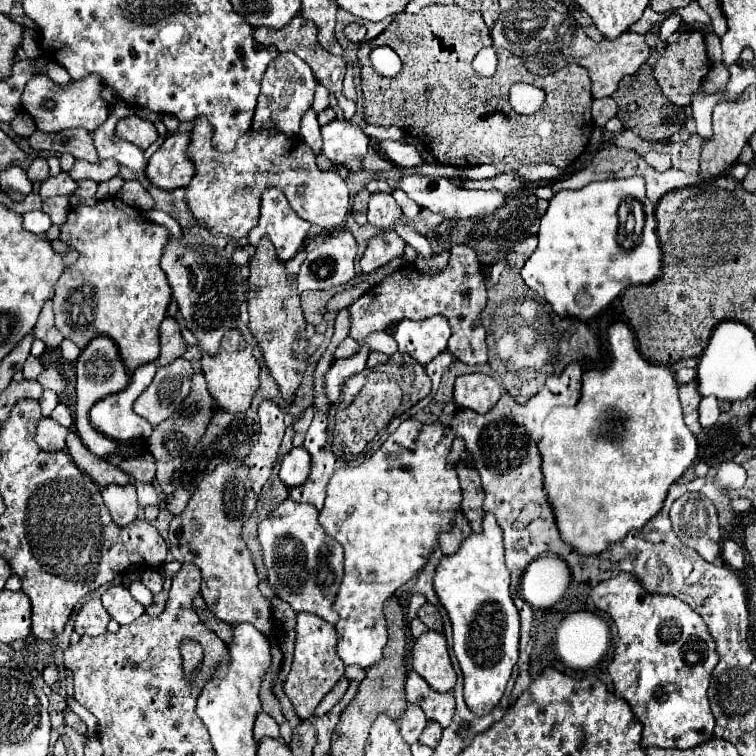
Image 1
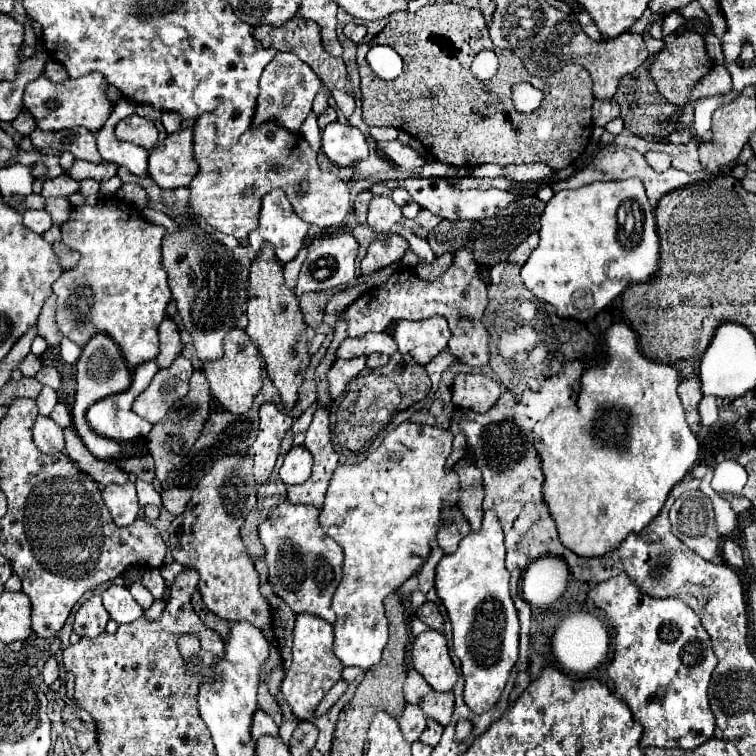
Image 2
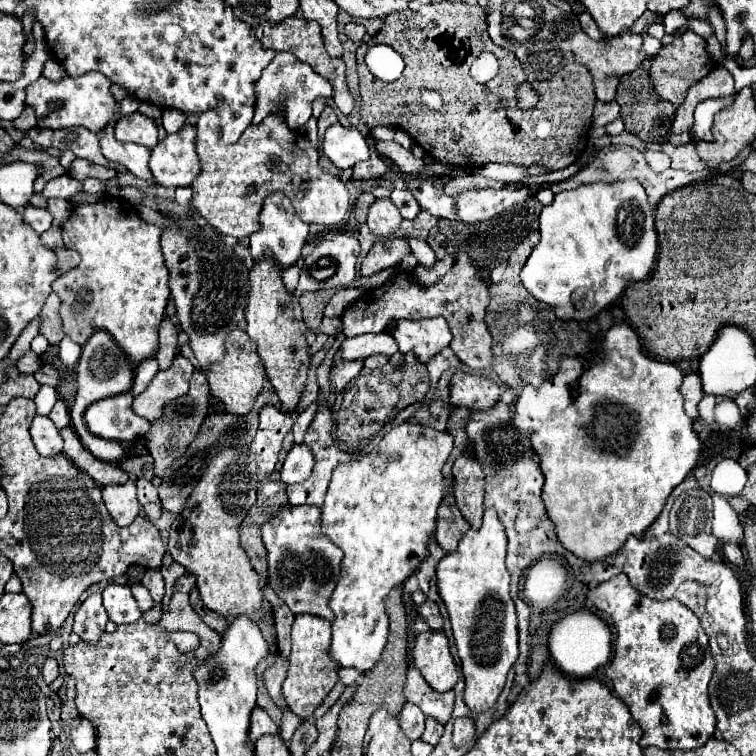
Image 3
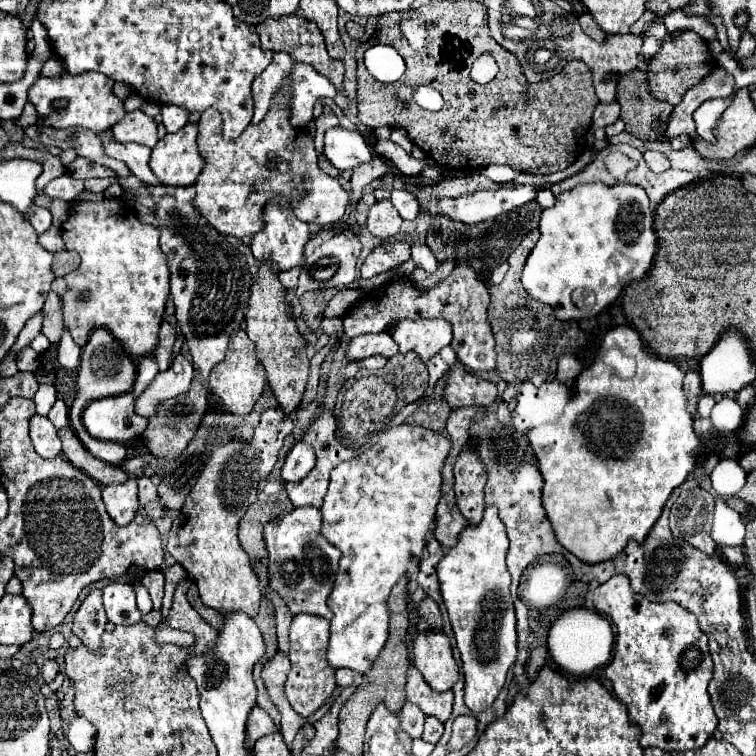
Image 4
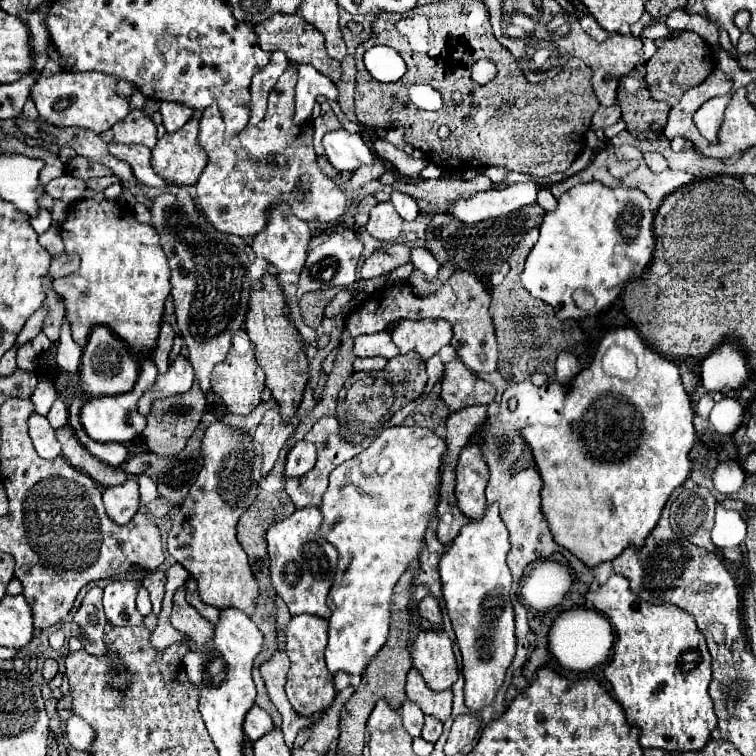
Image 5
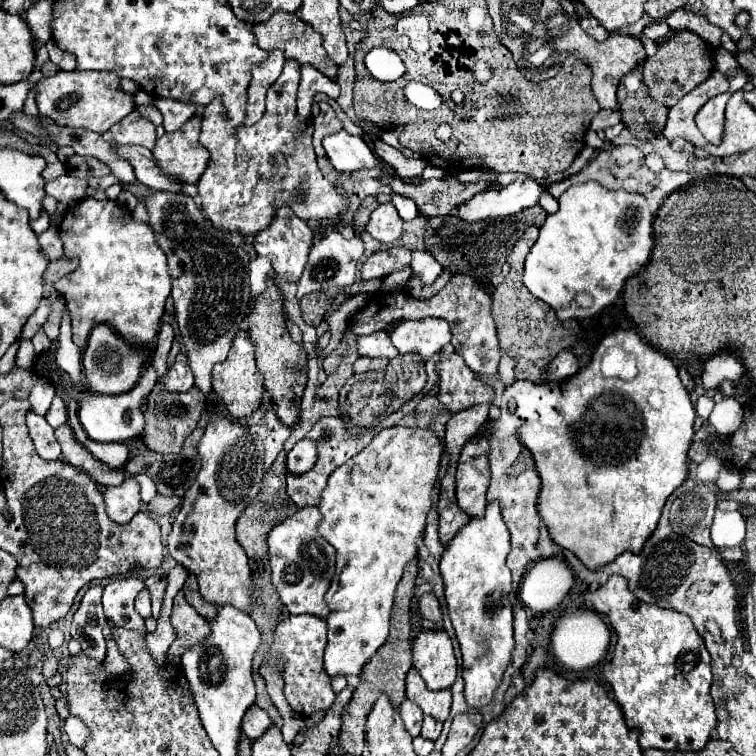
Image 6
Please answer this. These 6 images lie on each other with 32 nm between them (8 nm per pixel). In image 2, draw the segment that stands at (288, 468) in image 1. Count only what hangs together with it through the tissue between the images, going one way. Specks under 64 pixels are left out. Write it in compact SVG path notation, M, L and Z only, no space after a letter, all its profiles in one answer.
M294 446L280 468L280 478L284 484L302 484L312 472L312 454L304 446Z

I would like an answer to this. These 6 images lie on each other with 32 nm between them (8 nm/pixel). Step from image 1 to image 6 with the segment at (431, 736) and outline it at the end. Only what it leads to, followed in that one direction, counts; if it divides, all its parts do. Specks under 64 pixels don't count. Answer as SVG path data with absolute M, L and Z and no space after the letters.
M424 716L424 726L422 726L422 736L428 740L436 740L442 732L442 722L432 718L432 716Z

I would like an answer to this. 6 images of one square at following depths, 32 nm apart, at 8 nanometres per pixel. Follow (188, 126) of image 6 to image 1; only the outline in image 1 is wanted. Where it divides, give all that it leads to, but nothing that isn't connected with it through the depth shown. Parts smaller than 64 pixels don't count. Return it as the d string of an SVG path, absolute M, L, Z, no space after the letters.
M174 132L166 136L146 166L146 176L154 186L160 190L174 190L190 184L196 166L188 156L188 144L190 132Z

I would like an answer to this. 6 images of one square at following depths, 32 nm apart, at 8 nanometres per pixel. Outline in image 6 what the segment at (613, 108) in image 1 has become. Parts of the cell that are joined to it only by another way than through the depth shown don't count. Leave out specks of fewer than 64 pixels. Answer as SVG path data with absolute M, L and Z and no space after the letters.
M600 110L600 112L594 116L590 128L592 128L594 132L598 132L598 130L604 130L604 128L608 128L608 126L616 126L618 122L620 122L620 112Z

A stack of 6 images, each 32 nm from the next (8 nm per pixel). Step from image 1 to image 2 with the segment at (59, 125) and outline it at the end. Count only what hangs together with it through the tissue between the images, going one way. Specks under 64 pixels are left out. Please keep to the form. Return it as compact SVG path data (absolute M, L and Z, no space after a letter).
M100 72L86 74L82 78L68 78L64 82L50 82L46 76L40 76L32 84L28 84L24 92L24 106L34 114L40 130L64 130L84 126L90 132L98 132L108 116L114 110L114 102L108 98L108 80L100 76Z

